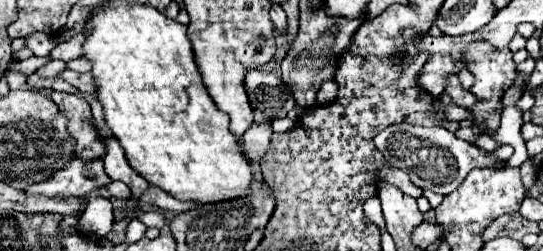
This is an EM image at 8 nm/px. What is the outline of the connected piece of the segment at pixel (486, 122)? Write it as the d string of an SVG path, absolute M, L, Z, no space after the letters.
M485 41L469 45L467 51L465 51L467 67L475 75L475 85L471 87L471 93L477 97L477 105L469 107L469 113L473 115L473 125L481 127L483 135L493 135L497 131L501 111L503 111L501 97L513 85L513 81L517 77L517 65L513 63L511 57L513 57L513 53L509 49L493 49Z

